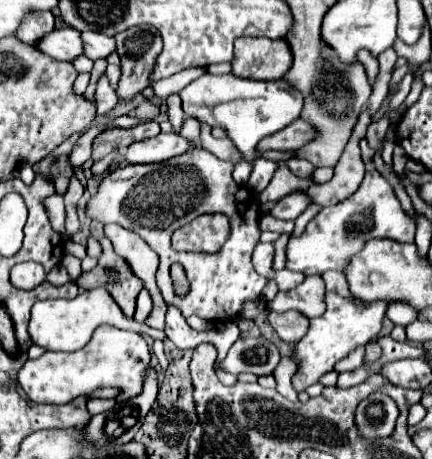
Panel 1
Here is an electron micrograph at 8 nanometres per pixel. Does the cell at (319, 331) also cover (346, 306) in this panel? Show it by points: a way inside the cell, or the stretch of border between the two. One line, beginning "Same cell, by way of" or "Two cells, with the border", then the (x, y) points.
Same cell, by way of (335, 320)

